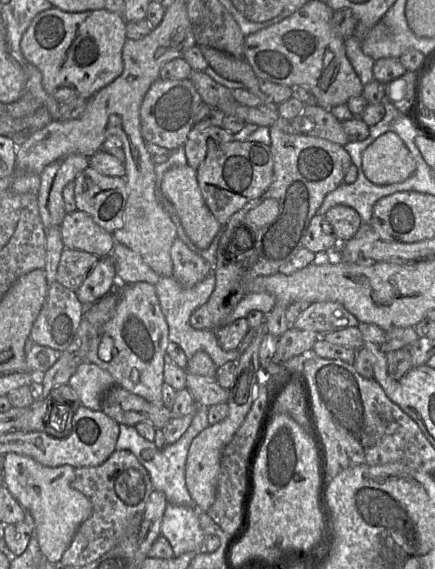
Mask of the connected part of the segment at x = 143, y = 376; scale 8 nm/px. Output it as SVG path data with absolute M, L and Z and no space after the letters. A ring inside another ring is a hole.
M145 282L116 285L119 302L112 318L99 330L91 342L85 363L95 364L110 373L116 386L164 406L164 357L167 355L169 329L161 311L154 285Z

